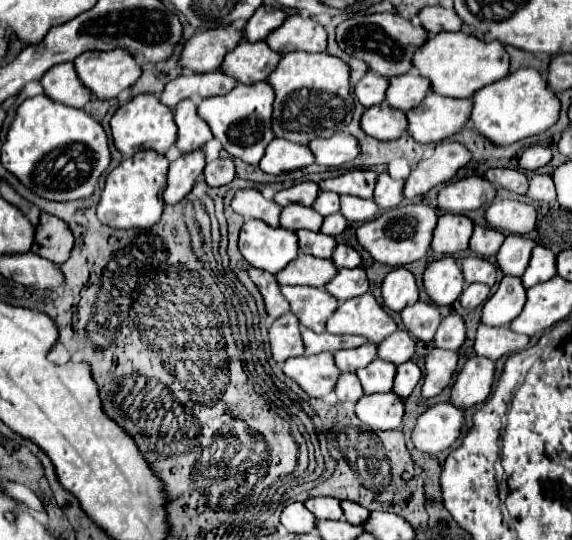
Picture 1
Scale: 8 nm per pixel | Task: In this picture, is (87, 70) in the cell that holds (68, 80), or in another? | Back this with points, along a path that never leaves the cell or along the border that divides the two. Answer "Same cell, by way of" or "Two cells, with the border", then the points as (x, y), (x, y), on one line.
Two cells, with the border (73, 62), (76, 73), (80, 78), (80, 83), (82, 83), (84, 87), (89, 88), (89, 92), (93, 95), (94, 99)

